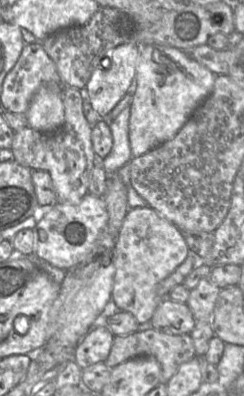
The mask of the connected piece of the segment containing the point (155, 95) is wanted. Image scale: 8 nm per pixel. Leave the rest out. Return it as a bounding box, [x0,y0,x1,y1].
[129,46,216,157]

